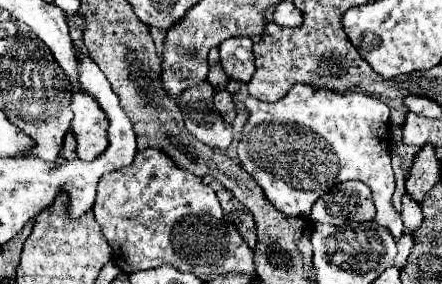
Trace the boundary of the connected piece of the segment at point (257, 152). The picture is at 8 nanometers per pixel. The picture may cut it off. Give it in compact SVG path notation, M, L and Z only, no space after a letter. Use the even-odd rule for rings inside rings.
M297 82L279 102L267 104L253 96L245 98L245 110L249 114L239 146L237 158L245 172L249 172L255 182L263 188L265 196L277 210L287 216L309 216L311 206L319 196L323 196L331 186L345 180L361 180L373 192L373 202L377 208L375 222L389 228L395 238L403 234L401 216L391 206L391 196L395 190L393 168L389 158L389 112L391 108L379 98L358 92L340 94L331 90L319 90L315 86L305 86Z

